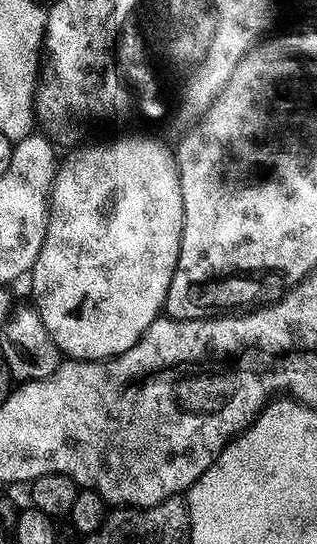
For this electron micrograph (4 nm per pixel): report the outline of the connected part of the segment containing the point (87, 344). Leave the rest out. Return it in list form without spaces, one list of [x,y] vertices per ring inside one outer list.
[[[124,136],[121,140],[112,140],[109,144],[92,144],[89,148],[77,147],[68,157],[59,161],[56,176],[53,179],[51,200],[48,203],[48,225],[46,226],[45,241],[38,251],[30,279],[32,278],[31,303],[36,313],[42,318],[42,326],[54,338],[65,357],[74,360],[110,360],[113,356],[120,356],[161,315],[164,307],[166,290],[169,289],[170,278],[176,269],[178,250],[180,249],[182,218],[182,192],[180,179],[176,169],[176,158],[171,147],[167,148],[160,140],[151,140],[148,136]]]

